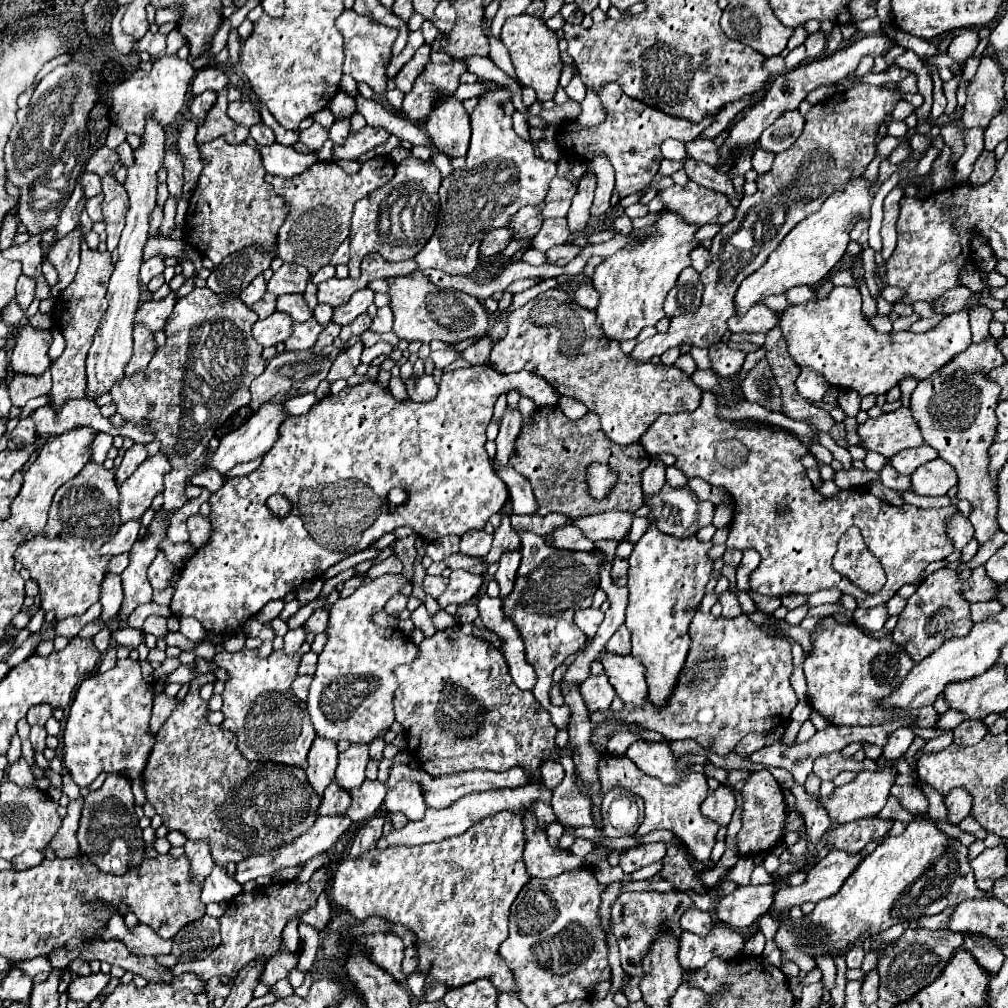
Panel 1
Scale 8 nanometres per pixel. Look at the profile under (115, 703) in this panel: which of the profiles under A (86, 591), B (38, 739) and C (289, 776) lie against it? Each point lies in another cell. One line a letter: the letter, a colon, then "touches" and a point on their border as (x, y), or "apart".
A: apart
B: apart
C: touches (148, 756)

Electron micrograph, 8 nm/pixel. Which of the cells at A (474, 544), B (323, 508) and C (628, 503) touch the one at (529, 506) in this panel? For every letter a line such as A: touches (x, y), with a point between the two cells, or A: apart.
A: apart
B: touches (503, 481)
C: touches (529, 483)

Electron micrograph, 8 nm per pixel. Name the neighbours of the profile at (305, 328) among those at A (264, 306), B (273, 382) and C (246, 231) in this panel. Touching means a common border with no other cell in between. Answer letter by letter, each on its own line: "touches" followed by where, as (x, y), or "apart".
A: apart
B: touches (299, 351)
C: apart

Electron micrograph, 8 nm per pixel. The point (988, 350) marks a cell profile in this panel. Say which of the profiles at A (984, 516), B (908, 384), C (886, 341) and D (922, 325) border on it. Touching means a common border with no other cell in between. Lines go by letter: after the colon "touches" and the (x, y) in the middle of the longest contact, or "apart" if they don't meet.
A: touches (962, 370)
B: apart
C: touches (954, 356)
D: apart

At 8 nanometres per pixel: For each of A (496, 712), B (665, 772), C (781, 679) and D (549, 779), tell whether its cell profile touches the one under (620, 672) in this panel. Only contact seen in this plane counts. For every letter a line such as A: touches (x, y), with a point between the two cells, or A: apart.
A: apart
B: apart
C: touches (635, 705)
D: apart

